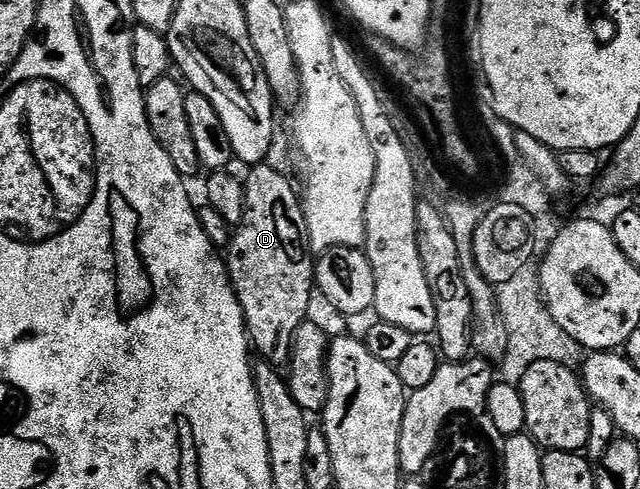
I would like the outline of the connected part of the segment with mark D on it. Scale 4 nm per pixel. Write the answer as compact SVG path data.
M271 163L262 165L252 165L246 170L247 177L243 181L243 190L245 191L245 215L241 219L241 223L234 230L233 236L230 238L229 244L225 249L225 264L227 274L231 277L231 286L235 288L237 299L243 308L243 318L247 324L247 336L253 346L254 352L258 354L264 361L268 361L270 365L283 367L291 360L291 344L293 343L293 335L297 331L297 327L301 327L301 323L308 320L311 309L311 289L316 288L315 284L315 261L311 247L307 243L307 224L305 223L305 215L303 214L303 203L300 194L291 186L291 181L279 169L274 169Z

